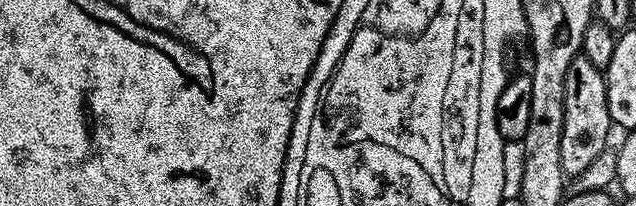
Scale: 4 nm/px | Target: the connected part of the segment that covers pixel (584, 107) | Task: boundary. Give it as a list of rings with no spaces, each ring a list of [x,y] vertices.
[[[583,53],[570,61],[564,78],[564,132],[562,133],[562,165],[564,174],[577,177],[605,149],[607,130],[613,121],[607,109],[605,72],[595,67]]]

